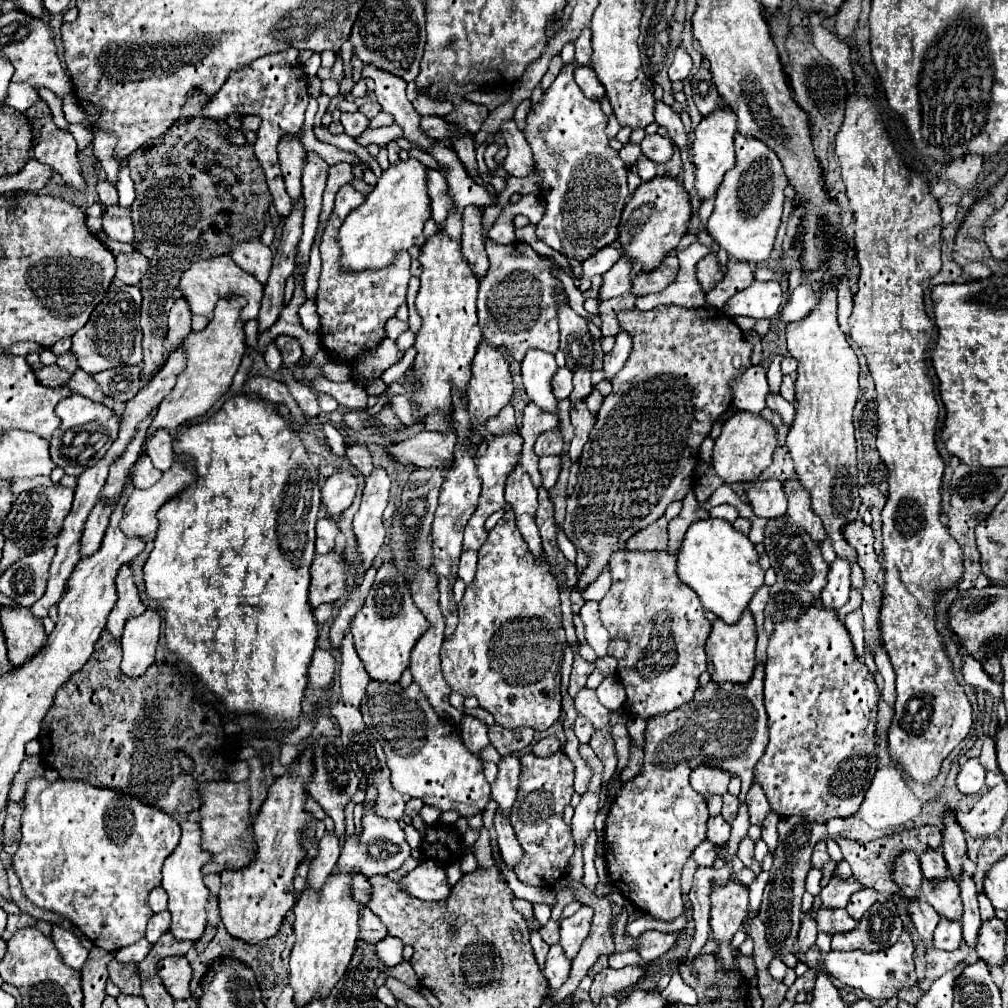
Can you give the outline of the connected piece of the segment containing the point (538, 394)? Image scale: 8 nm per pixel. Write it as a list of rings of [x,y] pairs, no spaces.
[[[531,350],[521,362],[521,370],[523,370],[523,386],[525,386],[527,396],[543,412],[549,412],[559,418],[559,410],[557,410],[559,402],[553,396],[553,388],[551,388],[551,380],[557,372],[555,356],[547,352]]]

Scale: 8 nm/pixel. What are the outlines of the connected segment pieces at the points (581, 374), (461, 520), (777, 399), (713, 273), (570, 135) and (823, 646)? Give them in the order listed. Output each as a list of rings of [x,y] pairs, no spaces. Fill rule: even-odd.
[[[577,370],[575,376],[573,376],[573,392],[571,392],[571,396],[569,396],[571,404],[577,404],[577,402],[585,400],[585,398],[591,394],[591,390],[593,390],[593,386],[591,386],[591,376],[589,376],[589,372]]]
[[[457,452],[457,464],[447,472],[441,496],[439,496],[439,506],[435,510],[435,520],[431,528],[431,538],[433,538],[433,568],[437,574],[437,590],[439,590],[439,606],[441,612],[447,620],[445,628],[445,638],[451,638],[457,626],[457,604],[453,600],[453,582],[457,580],[457,564],[459,564],[459,554],[461,554],[461,542],[463,542],[463,528],[467,526],[471,514],[475,512],[479,490],[481,490],[481,480],[475,470],[475,452]]]
[[[769,394],[769,396],[767,396],[767,406],[783,418],[783,424],[787,424],[787,426],[793,424],[795,408],[793,408],[785,398],[781,398],[779,394]]]
[[[708,254],[697,264],[697,280],[701,284],[701,288],[707,292],[711,284],[719,282],[723,276],[719,274],[718,261],[714,254]]]
[[[575,60],[561,68],[559,76],[543,94],[537,108],[527,116],[527,126],[523,132],[533,150],[535,168],[543,172],[541,196],[545,200],[545,216],[537,224],[537,236],[553,250],[581,262],[617,238],[617,224],[621,218],[621,210],[627,202],[629,190],[627,166],[617,158],[617,152],[609,146],[609,138],[605,134],[607,116],[601,112],[599,102],[589,100],[581,92],[573,78],[575,68],[577,68]]]
[[[813,608],[797,620],[775,624],[765,662],[765,710],[769,716],[769,744],[755,766],[755,782],[761,784],[775,814],[801,816],[813,822],[845,818],[859,810],[861,800],[877,770],[875,722],[881,694],[873,674],[853,654],[851,638],[835,610]]]

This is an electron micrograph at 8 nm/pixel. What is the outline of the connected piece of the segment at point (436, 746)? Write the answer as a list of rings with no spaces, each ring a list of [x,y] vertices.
[[[373,680],[367,688],[365,698],[361,700],[361,714],[363,714],[365,726],[375,732],[377,740],[385,750],[387,766],[391,770],[391,782],[397,792],[409,794],[411,798],[419,798],[425,804],[439,810],[455,810],[463,818],[471,818],[477,812],[485,810],[491,796],[489,796],[489,782],[483,776],[483,764],[477,764],[477,756],[469,754],[465,744],[461,744],[457,726],[443,722],[433,712],[425,696],[421,696],[421,690],[417,688],[417,684],[401,688],[399,684],[385,684],[385,682]]]

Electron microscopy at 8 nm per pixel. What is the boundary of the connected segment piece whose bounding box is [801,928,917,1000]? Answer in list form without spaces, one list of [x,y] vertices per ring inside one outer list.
[[[903,928],[899,940],[881,952],[861,952],[861,950],[851,950],[851,952],[829,952],[827,956],[821,958],[817,946],[813,946],[805,958],[801,958],[807,966],[817,966],[823,962],[825,970],[833,976],[839,978],[841,984],[847,984],[855,990],[861,990],[867,998],[871,1000],[889,1000],[897,996],[901,988],[911,988],[917,984],[915,976],[915,962],[913,962],[913,940],[907,928]]]

